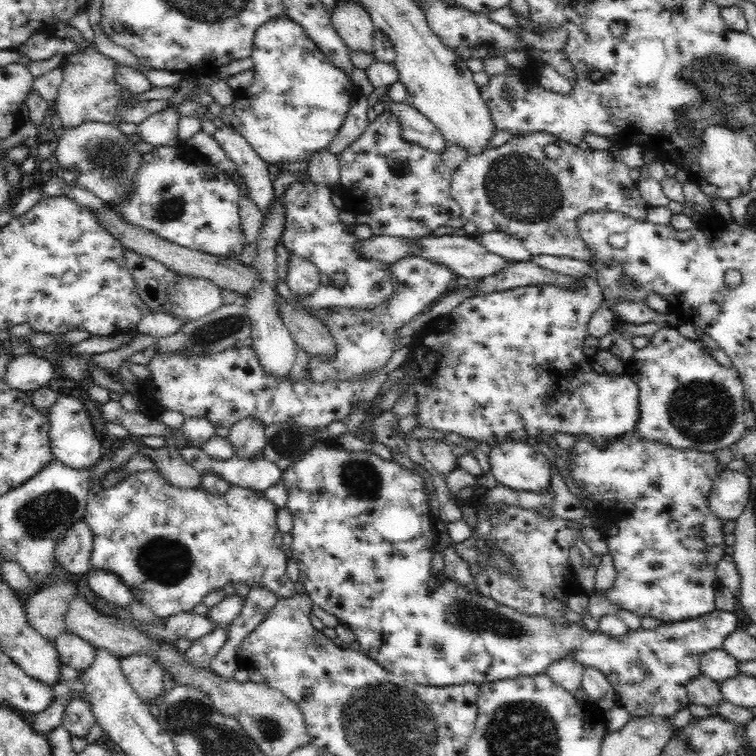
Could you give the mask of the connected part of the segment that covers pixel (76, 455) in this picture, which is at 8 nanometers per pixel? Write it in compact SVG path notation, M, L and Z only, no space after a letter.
M61 394L49 408L50 443L55 460L72 470L90 470L102 456L102 444L85 405L75 395Z

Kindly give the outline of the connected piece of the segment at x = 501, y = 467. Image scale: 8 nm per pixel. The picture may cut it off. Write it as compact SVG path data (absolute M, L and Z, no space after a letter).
M522 440L497 445L488 458L498 485L530 494L546 494L551 488L550 461Z

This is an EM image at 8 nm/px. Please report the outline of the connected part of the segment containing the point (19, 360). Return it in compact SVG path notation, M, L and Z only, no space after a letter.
M26 353L7 357L6 374L3 382L12 390L31 393L41 387L47 387L57 375L52 361L40 355Z

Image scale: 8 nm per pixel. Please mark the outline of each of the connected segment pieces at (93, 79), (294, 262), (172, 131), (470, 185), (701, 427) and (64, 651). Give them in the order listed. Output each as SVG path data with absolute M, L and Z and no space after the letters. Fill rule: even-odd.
M66 28L65 38L77 46L77 51L64 56L63 79L54 100L62 124L75 127L83 122L115 122L121 103L120 94L125 90L116 83L117 61L98 51L96 43L86 40L78 28Z
M289 251L285 282L293 295L310 294L320 282L320 269L304 257Z
M168 104L165 109L149 115L143 122L137 124L137 132L143 141L157 147L173 144L177 140L180 116L178 106Z
M533 132L516 135L502 146L488 148L480 156L468 156L452 175L451 193L461 206L462 216L472 220L478 234L488 231L502 231L517 238L530 255L550 255L568 257L587 262L590 258L589 248L580 237L578 218L588 212L624 213L636 220L644 220L647 204L641 197L638 183L629 174L629 167L617 162L608 150L582 149L578 145L561 141L548 132ZM547 144L562 147L561 159L555 163L544 155Z
M664 327L652 335L650 343L642 349L634 349L632 356L625 362L625 372L640 388L641 418L635 432L658 440L667 446L714 452L738 443L746 434L744 424L745 409L742 396L745 389L738 377L738 372L724 368L714 359L702 338L688 339L677 328Z
M66 633L54 640L54 646L58 652L59 662L67 664L79 673L92 668L96 660L97 650L89 642L74 633Z

